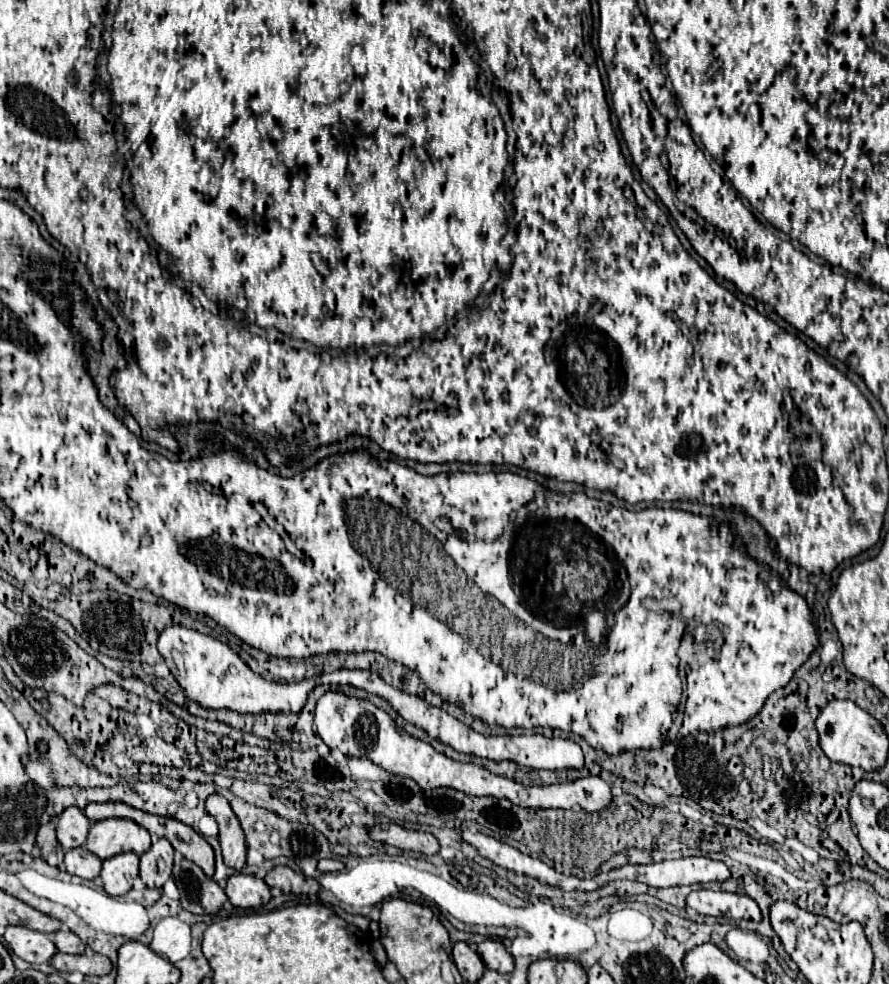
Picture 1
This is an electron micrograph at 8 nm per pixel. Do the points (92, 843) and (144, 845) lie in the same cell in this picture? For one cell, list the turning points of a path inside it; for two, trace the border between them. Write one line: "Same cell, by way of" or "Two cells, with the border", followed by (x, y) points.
Same cell, by way of (103, 844)

